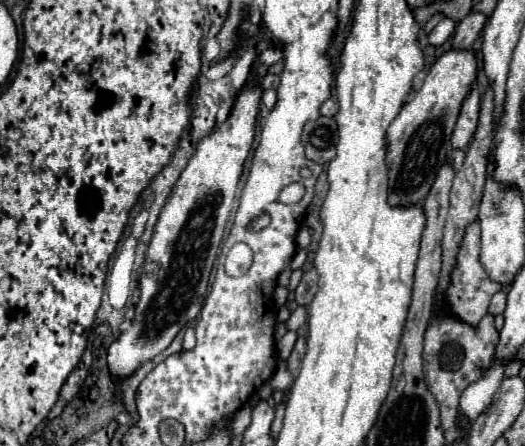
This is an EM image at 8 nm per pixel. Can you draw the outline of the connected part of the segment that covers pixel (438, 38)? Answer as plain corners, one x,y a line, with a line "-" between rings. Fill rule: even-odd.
444,18
444,20
438,22
438,26
428,34
428,42
430,42
432,46
440,46
440,44
444,44
444,42
452,36
452,32
454,32
454,22
452,22
450,18

